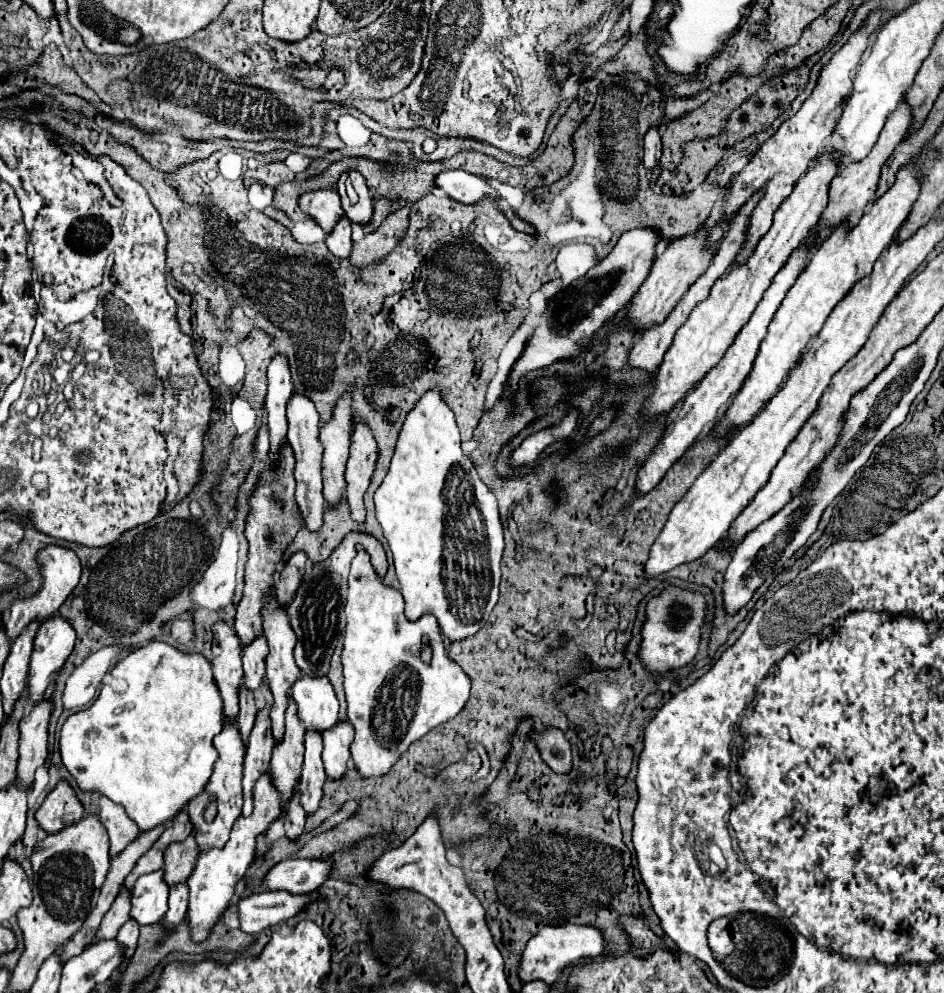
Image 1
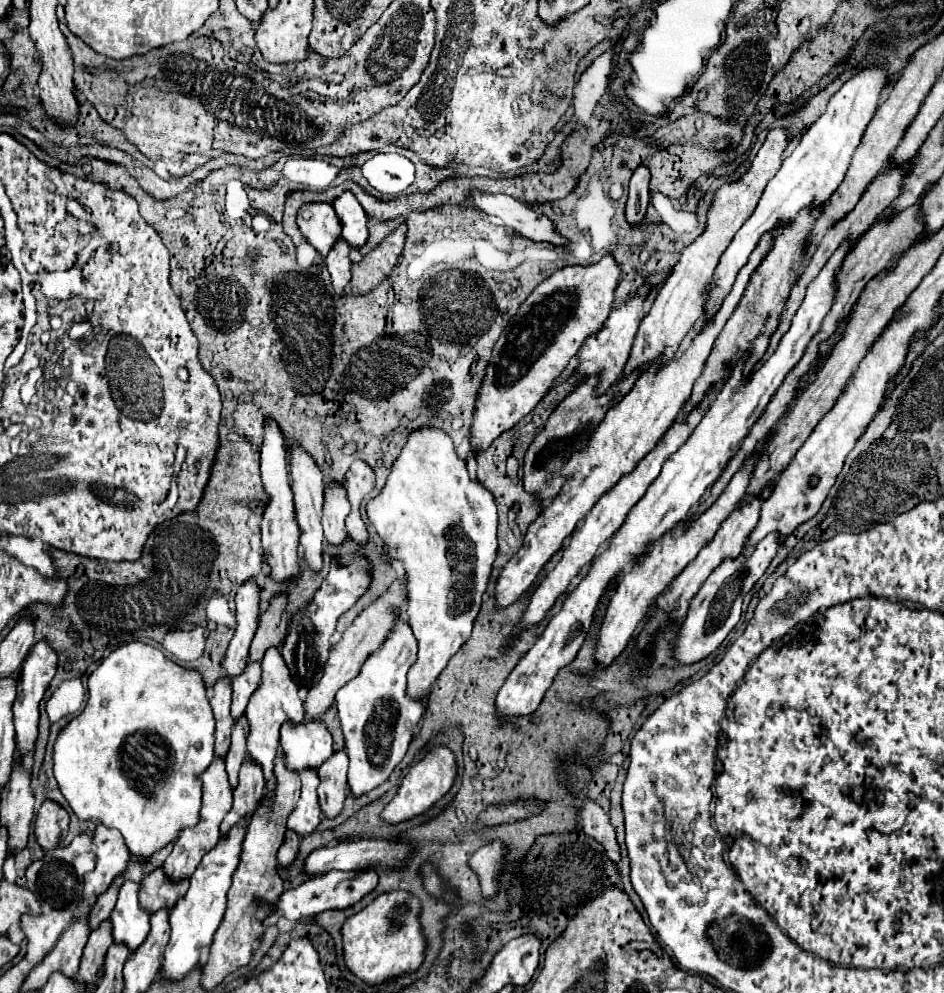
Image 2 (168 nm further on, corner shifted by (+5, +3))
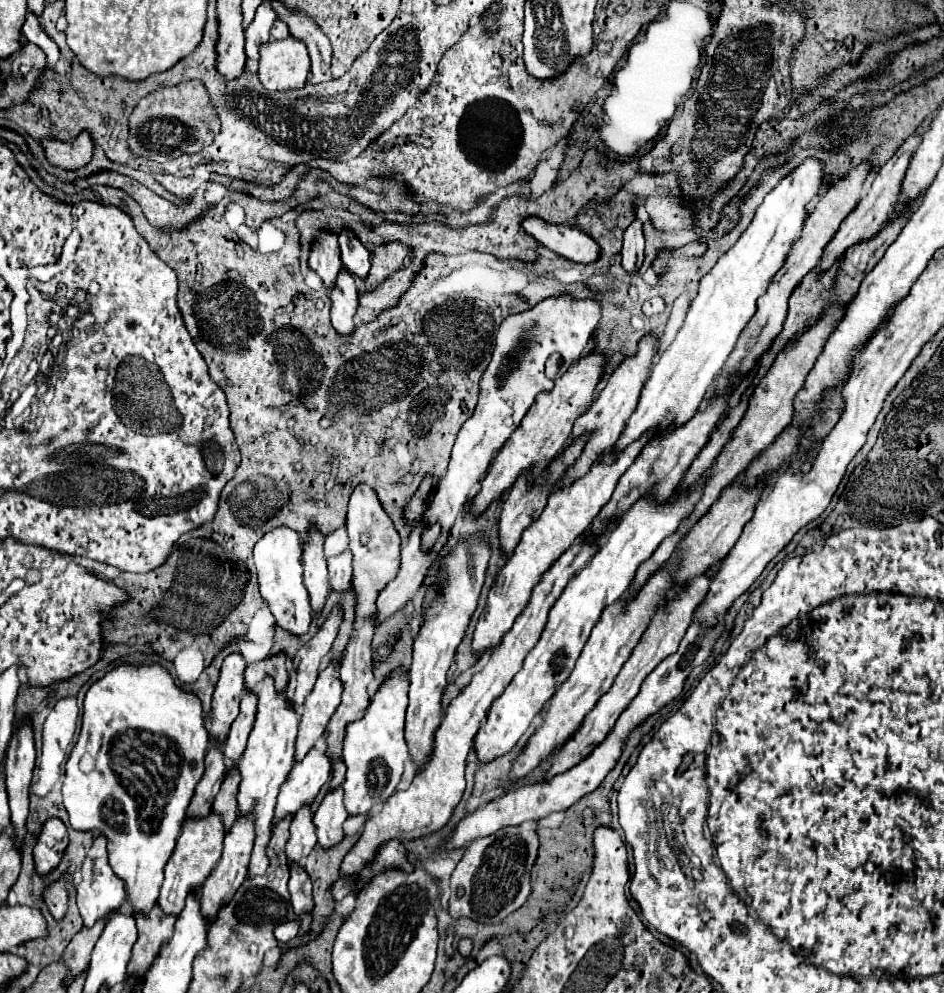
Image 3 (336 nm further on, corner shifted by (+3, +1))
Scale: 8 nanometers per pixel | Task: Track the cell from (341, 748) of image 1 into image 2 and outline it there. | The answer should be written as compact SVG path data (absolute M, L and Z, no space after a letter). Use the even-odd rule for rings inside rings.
M344 751L334 753L318 769L318 775L320 775L320 787L318 787L320 809L322 809L322 815L328 819L336 817L344 807L344 799L348 795L346 769L348 769L348 757Z

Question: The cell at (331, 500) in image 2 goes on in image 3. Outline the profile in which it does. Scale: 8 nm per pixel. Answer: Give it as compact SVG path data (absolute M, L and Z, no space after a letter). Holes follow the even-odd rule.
M346 549L344 553L328 559L328 571L330 571L330 587L334 591L346 591L352 581L352 553Z

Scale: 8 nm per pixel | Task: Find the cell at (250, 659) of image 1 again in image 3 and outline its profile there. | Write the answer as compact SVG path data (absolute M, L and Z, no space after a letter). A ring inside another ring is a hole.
M246 691L240 703L240 715L234 719L228 737L224 741L224 761L226 767L238 765L238 759L246 747L246 739L250 735L250 727L254 725L254 711L256 711L258 695L254 691Z

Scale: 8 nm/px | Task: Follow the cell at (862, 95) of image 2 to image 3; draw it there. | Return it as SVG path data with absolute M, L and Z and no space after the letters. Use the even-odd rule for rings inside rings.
M816 157L804 159L802 165L782 177L780 183L764 197L752 223L734 247L728 249L702 277L686 321L672 345L654 363L654 371L650 373L642 399L638 401L638 411L634 411L630 423L626 423L626 431L614 445L614 453L620 453L646 429L654 425L660 425L662 429L682 425L690 419L690 415L694 415L694 411L698 411L702 399L718 377L718 371L722 371L722 365L736 347L742 329L754 317L756 301L768 291L774 275L784 267L792 245L800 239L804 223L810 215L808 203L820 195L824 177L824 161Z

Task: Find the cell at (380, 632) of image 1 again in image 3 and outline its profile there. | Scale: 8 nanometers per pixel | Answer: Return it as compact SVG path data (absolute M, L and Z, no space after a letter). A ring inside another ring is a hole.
M394 669L374 693L362 719L346 725L342 759L346 765L344 805L350 815L366 815L376 803L386 801L400 783L404 763L410 757L404 737L404 713L408 707L410 675L406 669Z

